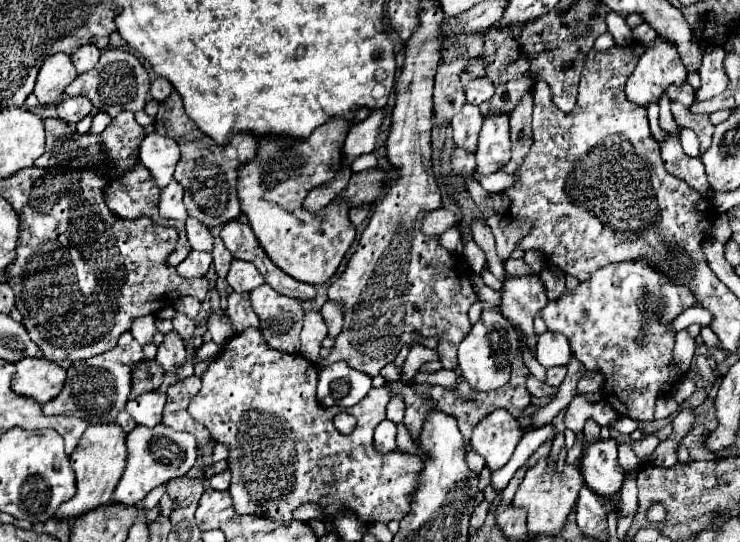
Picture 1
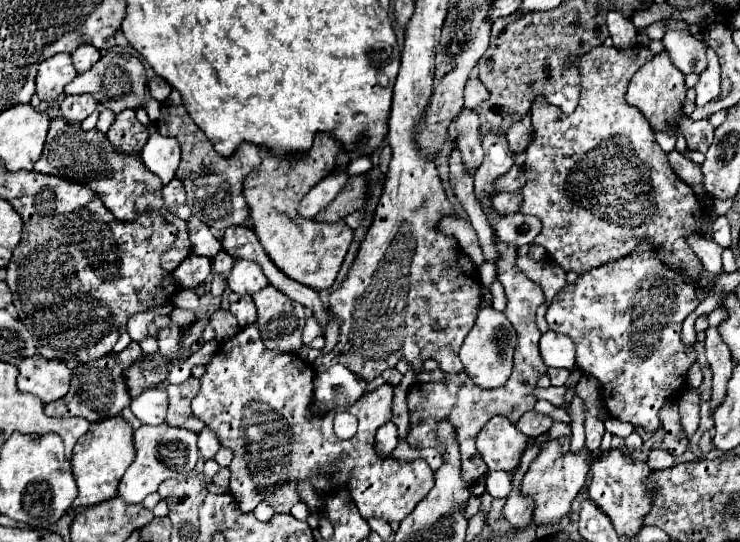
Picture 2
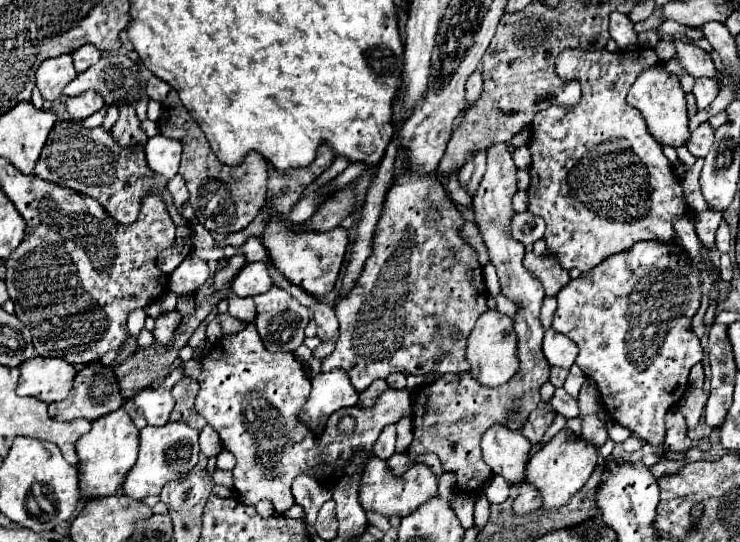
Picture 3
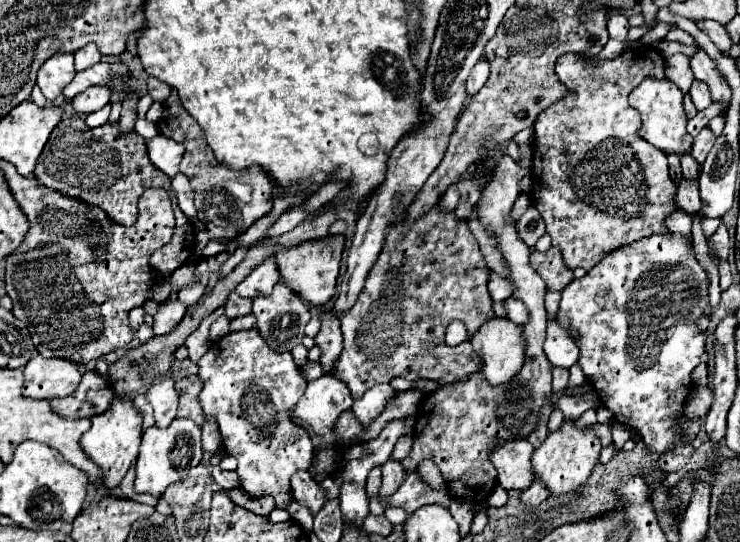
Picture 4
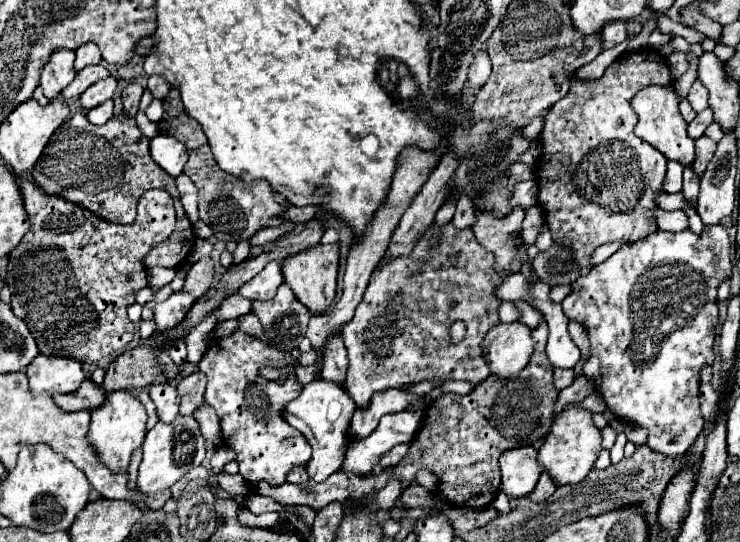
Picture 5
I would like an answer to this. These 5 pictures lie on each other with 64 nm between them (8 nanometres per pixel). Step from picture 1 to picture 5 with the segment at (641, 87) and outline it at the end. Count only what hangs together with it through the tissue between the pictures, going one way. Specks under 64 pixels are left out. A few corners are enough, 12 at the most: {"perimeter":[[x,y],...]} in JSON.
{"perimeter":[[648,86],[632,108],[636,136],[682,166],[694,140],[674,88]]}

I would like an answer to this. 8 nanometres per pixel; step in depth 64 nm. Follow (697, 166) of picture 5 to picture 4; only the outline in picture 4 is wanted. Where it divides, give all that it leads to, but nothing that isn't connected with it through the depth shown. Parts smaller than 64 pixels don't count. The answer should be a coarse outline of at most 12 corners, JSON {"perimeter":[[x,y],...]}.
{"perimeter":[[708,128],[694,138],[692,156],[704,164],[714,146],[714,134]]}

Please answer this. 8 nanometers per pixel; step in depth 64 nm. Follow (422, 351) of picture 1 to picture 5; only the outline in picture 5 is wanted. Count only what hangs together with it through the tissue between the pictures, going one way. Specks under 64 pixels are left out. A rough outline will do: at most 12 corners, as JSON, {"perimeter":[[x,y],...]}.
{"perimeter":[[408,444],[394,446],[384,458],[382,468],[398,464],[408,452]]}

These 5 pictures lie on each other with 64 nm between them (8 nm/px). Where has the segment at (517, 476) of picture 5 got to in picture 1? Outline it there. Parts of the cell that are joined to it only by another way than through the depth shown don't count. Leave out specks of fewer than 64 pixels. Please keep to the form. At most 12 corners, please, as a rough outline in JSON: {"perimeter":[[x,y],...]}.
{"perimeter":[[506,410],[474,428],[472,448],[494,472],[524,432]]}

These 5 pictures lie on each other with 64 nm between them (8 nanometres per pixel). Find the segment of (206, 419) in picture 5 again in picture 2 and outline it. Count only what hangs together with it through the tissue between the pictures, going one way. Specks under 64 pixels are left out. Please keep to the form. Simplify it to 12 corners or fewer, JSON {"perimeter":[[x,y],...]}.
{"perimeter":[[206,426],[198,434],[200,454],[208,460],[220,450],[218,436]]}

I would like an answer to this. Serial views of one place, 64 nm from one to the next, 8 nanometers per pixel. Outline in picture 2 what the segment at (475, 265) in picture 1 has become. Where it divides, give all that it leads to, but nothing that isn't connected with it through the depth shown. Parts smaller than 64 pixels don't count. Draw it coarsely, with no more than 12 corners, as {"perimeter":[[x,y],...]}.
{"perimeter":[[442,218],[438,230],[456,236],[476,266],[484,254],[478,236],[464,218]]}

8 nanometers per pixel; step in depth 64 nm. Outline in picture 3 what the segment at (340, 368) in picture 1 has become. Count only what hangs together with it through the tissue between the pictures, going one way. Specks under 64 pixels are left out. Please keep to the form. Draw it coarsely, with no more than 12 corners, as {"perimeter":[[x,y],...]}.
{"perimeter":[[346,372],[312,378],[298,420],[318,434],[338,408],[356,406]]}

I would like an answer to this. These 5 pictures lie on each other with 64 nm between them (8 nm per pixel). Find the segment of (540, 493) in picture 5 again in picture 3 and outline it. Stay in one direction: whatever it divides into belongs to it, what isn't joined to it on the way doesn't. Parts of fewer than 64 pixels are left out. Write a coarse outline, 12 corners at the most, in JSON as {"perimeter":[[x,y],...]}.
{"perimeter":[[532,484],[518,486],[516,514],[530,514],[542,506],[542,496]]}

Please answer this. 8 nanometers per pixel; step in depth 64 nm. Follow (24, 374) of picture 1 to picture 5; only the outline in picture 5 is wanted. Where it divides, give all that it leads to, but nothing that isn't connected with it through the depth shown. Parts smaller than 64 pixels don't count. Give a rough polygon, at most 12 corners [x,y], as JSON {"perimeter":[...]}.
{"perimeter":[[38,354],[26,374],[32,394],[74,392],[86,380],[74,358]]}

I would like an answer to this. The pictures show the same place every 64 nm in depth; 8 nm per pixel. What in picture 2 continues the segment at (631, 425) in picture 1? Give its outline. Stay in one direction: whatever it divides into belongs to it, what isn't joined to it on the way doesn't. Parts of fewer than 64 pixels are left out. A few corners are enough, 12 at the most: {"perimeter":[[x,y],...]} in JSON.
{"perimeter":[[606,418],[606,430],[612,436],[626,438],[632,434],[632,428],[626,422],[616,418]]}

